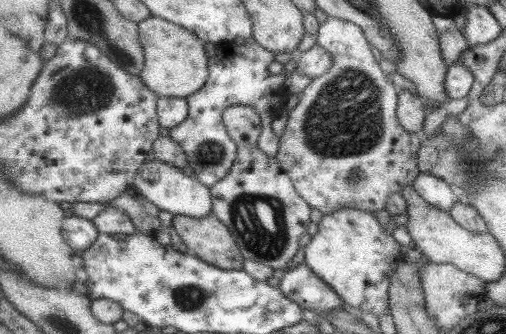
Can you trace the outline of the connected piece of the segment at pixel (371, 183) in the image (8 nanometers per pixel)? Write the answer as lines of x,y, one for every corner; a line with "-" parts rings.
328,17
327,21
320,24
317,31
317,41
321,47
327,47
331,54
332,64
330,68
319,77
312,78
311,83
305,87
300,95
298,104
288,111
289,118
286,128
280,136
279,149
276,158
279,160
283,171
291,178
297,193
309,204
312,209
318,209
323,214
331,214
340,209
360,209
361,211
376,212
386,207
387,200
394,193
401,194
404,187
413,185
415,178
420,174
418,168
418,151
421,145
421,135
406,130
399,121
396,114
398,106
398,88
388,79
385,72
381,70
379,62
373,56
368,39
359,26
341,19

